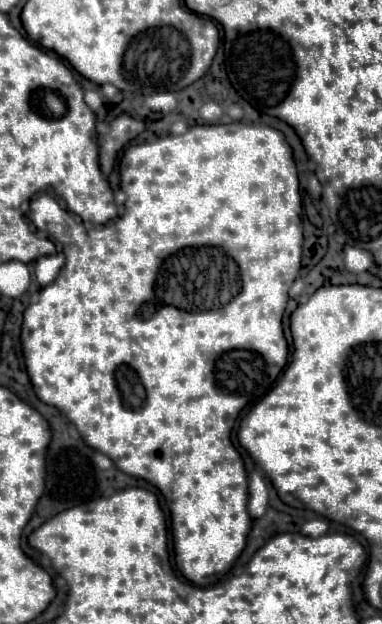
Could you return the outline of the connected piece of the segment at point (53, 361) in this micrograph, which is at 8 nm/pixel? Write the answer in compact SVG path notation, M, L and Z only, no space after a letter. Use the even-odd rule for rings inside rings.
M229 123L229 125L195 125L195 127L191 127L191 129L189 129L187 133L183 133L183 135L167 135L167 137L155 141L155 143L139 143L139 145L131 145L131 147L127 147L125 153L123 153L123 159L121 159L121 165L119 165L119 173L121 173L121 189L125 191L127 201L125 201L125 213L117 219L115 225L95 227L95 229L91 229L91 231L81 233L81 225L75 223L75 215L69 215L69 211L65 211L65 209L59 205L57 198L54 196L43 193L31 201L31 215L29 215L29 219L35 223L35 227L37 227L39 231L41 231L41 227L45 227L47 233L49 233L51 237L55 237L59 243L63 243L63 253L65 253L67 261L65 261L65 265L63 265L59 277L57 277L51 285L47 285L45 289L41 289L41 297L39 297L39 301L37 301L35 305L29 305L29 307L25 309L25 319L23 319L23 329L21 329L21 343L23 343L25 365L27 365L27 373L29 373L29 377L31 377L31 383L33 383L33 387L35 387L37 397L39 397L43 403L53 405L53 407L57 407L59 411L63 411L63 413L67 415L67 419L69 419L69 421L79 429L81 437L87 441L89 447L93 447L93 449L105 453L107 457L111 457L111 459L115 461L115 465L117 465L123 473L127 473L127 475L135 475L135 477L141 477L141 479L145 479L145 481L153 483L153 485L163 493L163 497L165 497L165 501L167 501L167 507L169 507L169 511L171 511L171 529L173 529L173 545L175 545L175 563L177 563L179 571L181 571L181 573L183 573L191 583L195 583L195 585L199 585L199 587L207 587L207 585L217 583L219 577L223 577L223 575L229 571L229 567L233 565L233 561L235 561L235 559L241 555L241 551L245 549L247 535L249 535L249 529L251 529L251 515L249 515L249 511L247 511L247 501L249 501L249 481L247 481L247 473L245 473L245 463L243 463L239 451L235 449L235 445L233 445L233 441L231 441L231 431L233 431L233 427L235 427L235 421L237 421L239 413L241 413L247 405L251 405L251 403L255 403L257 399L265 397L267 391L277 383L277 379L279 379L283 367L287 365L289 347L287 347L287 341L285 341L285 335L283 335L283 313L285 313L287 299L289 299L287 291L289 291L289 287L293 285L293 281L295 281L295 277L299 275L299 269L301 269L301 247L303 247L301 195L299 195L297 167L295 167L295 161L293 161L293 149L289 147L289 143L285 141L285 135L283 135L281 131L277 131L277 129L273 129L273 127L267 127L267 125ZM159 445L165 449L165 453L161 455L163 461L159 461L157 455L155 455ZM179 455L189 457L189 459L187 459L187 463L189 463L187 467L177 469L177 467L171 465L173 457L179 457Z

